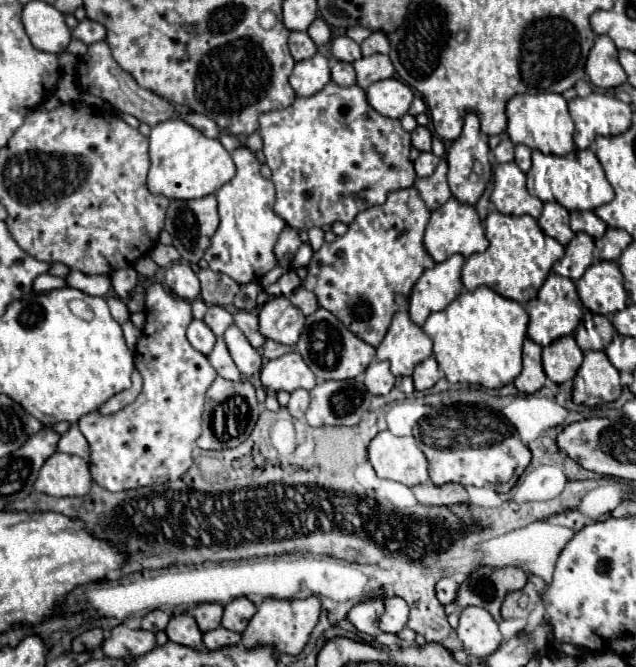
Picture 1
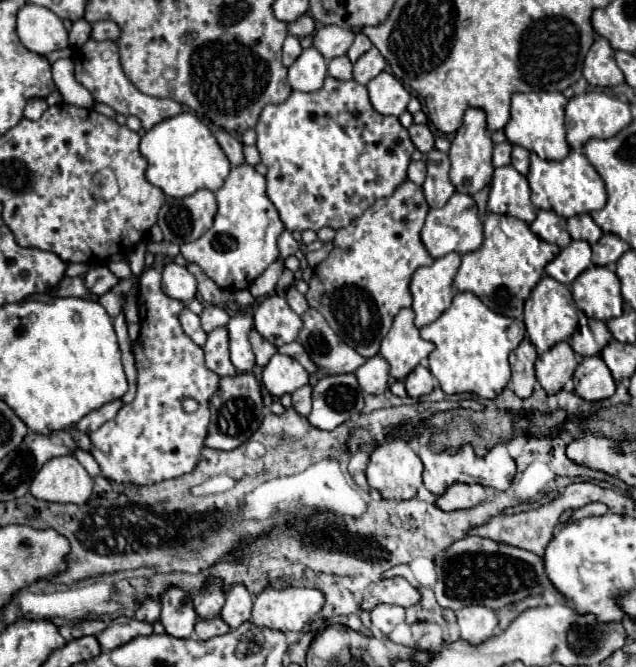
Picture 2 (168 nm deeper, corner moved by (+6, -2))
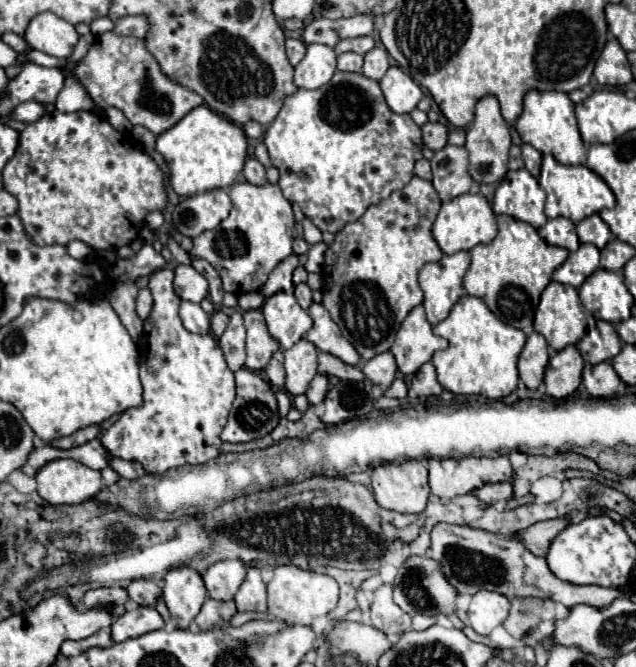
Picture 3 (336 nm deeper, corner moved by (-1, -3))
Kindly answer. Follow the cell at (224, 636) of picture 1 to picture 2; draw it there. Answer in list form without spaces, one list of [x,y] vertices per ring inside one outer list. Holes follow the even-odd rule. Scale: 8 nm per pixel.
[[[217,615],[215,619],[197,619],[193,637],[199,641],[205,641],[205,639],[211,639],[211,637],[223,635],[223,633],[229,633],[229,627],[227,627],[227,623],[223,623],[221,615]]]

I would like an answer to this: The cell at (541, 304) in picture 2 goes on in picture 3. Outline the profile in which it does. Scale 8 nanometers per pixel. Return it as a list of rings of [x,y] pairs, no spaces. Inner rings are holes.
[[[550,282],[536,308],[534,330],[546,338],[552,350],[576,344],[586,332],[578,290],[574,286]]]

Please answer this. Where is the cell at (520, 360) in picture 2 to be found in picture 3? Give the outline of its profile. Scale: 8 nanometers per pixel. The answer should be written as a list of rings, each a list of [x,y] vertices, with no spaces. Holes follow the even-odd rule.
[[[532,332],[518,356],[518,374],[528,390],[536,390],[544,380],[544,368],[548,364],[546,340]]]

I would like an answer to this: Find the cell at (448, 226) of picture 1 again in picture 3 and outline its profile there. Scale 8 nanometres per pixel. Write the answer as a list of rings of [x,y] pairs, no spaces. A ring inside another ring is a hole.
[[[478,192],[478,194],[462,194],[456,196],[454,200],[442,204],[442,210],[434,222],[432,236],[438,242],[440,250],[444,254],[454,254],[460,250],[472,250],[478,244],[488,244],[496,236],[496,216],[488,204],[488,200]]]

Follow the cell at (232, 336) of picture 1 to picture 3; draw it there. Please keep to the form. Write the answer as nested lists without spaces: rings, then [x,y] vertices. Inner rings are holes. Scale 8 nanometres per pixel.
[[[262,310],[244,312],[246,326],[246,368],[264,370],[270,356],[278,350],[278,342],[268,334]]]

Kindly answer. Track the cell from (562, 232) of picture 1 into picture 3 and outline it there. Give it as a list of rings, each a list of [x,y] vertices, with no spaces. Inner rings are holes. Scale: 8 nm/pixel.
[[[554,218],[554,220],[548,220],[542,228],[538,228],[538,234],[552,246],[560,246],[560,248],[566,248],[570,252],[576,252],[580,242],[578,242],[578,236],[576,236],[576,228],[574,228],[574,222],[570,218]]]

